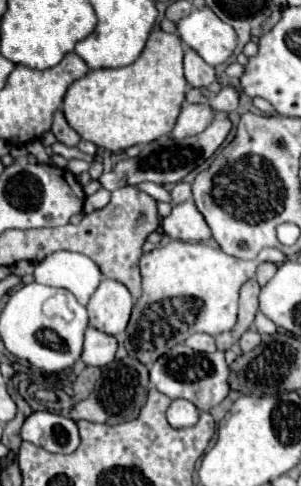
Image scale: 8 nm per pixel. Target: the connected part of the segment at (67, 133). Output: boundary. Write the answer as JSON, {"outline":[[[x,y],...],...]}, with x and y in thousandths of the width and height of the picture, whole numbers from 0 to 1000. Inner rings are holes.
{"outline":[[[203,226],[183,230],[183,247],[176,247],[176,267],[169,272],[189,280],[196,292],[209,292],[223,300],[256,300],[262,288],[269,288],[269,280],[223,255],[223,247],[216,247]]]}

